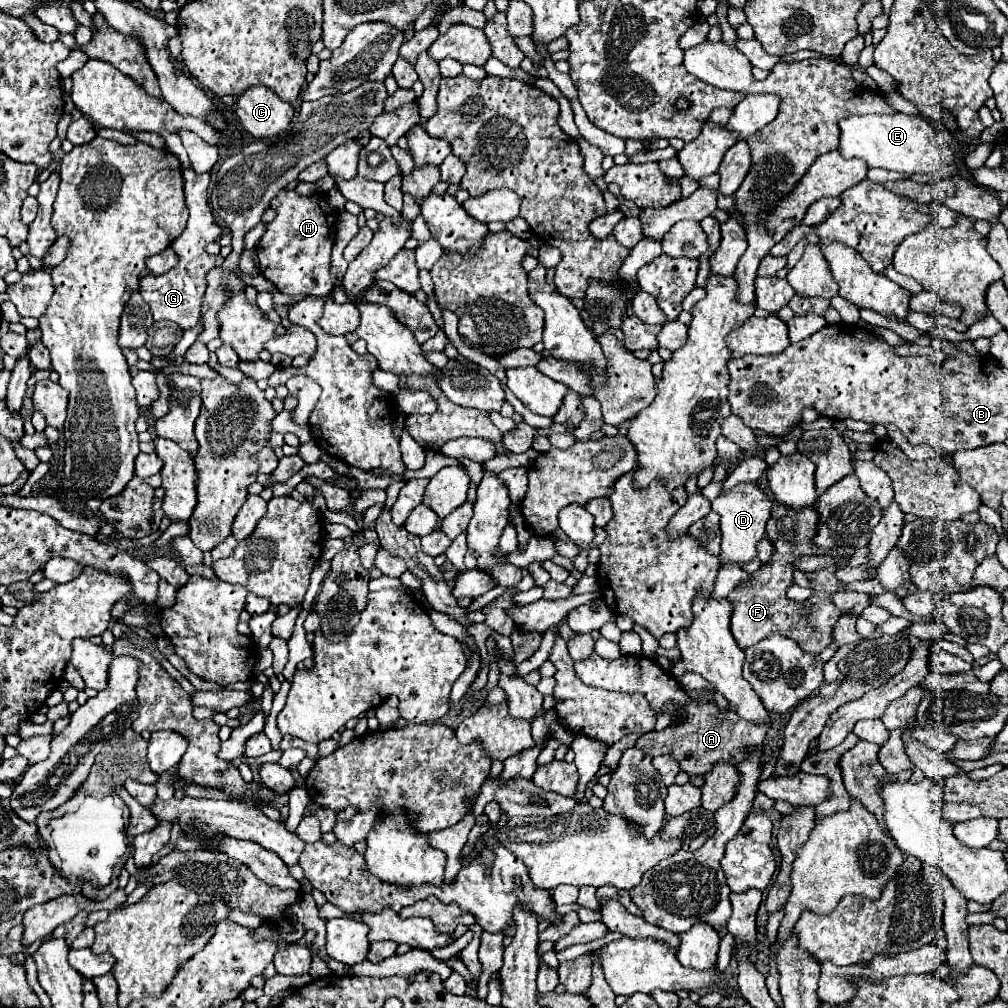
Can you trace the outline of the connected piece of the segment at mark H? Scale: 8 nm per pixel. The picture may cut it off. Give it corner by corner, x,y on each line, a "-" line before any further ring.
281,190
271,200
271,208
277,212
277,216
267,224
267,230
255,248
261,274
283,294
325,298
333,290
329,268
337,220
335,210
327,202
327,196
301,196
295,190

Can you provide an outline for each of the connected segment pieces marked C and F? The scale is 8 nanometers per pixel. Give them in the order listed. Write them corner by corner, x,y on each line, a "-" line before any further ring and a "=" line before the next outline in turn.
265,86
247,88
237,98
235,112
243,128
255,138
273,138
281,134
295,114
289,102
281,100
=
773,504
771,508
771,518
767,520
767,530
765,536
773,544
773,556
769,562
761,564
757,572
749,576
749,580
741,582
727,598
733,604
733,616
731,616
731,632
737,640
737,644
745,650
759,640
767,638
769,634
783,634
791,640
795,640
805,652
811,654
821,654
823,648
827,648
833,638
831,630
843,612
833,604
833,594
843,592
845,586
837,580
835,570
837,566
825,566
815,570
815,574
810,581
813,596
807,598
805,602
795,602
787,598
787,588
793,584
793,570
795,570
795,560
801,556
831,556
833,560
847,560
853,556
855,548
853,546
841,546
833,550
823,550
813,544
813,538
817,534
817,522
819,514
813,506
809,508
791,508
785,504

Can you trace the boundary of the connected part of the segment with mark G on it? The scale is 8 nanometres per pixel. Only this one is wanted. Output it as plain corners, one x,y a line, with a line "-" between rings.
191,166
183,168
183,182
185,182
185,198
189,208
189,222
183,234
173,242
179,262
161,276
147,274
139,280
139,292
145,298
145,302
151,308
153,320
171,320
179,324
183,330
193,328
201,316
201,302
205,294
205,276
215,264
215,256
205,252
205,246
209,242
215,242
221,236
221,228
215,224
211,206
209,206
209,182
211,174
197,174

